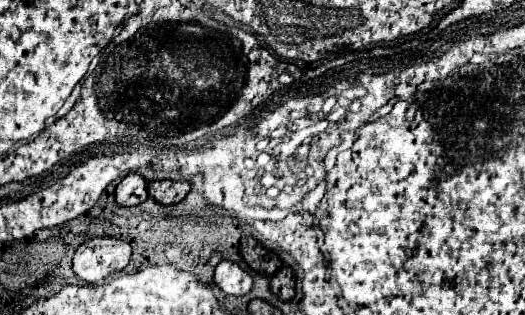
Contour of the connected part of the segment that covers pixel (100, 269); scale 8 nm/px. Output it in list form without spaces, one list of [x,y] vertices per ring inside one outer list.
[[[96,237],[84,241],[74,253],[74,273],[86,283],[98,283],[108,275],[122,271],[130,261],[130,245],[122,239]]]

